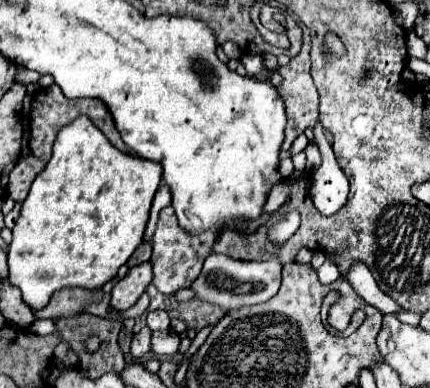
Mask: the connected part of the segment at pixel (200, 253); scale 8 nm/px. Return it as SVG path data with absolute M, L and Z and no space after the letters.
M170 205L163 208L159 213L157 229L153 235L153 255L151 255L153 285L165 295L171 295L183 287L191 287L191 283L201 273L203 261L211 255L211 247L213 247L217 235L219 235L217 227L213 227L211 231L201 233L201 235L189 235L179 227L173 207Z

